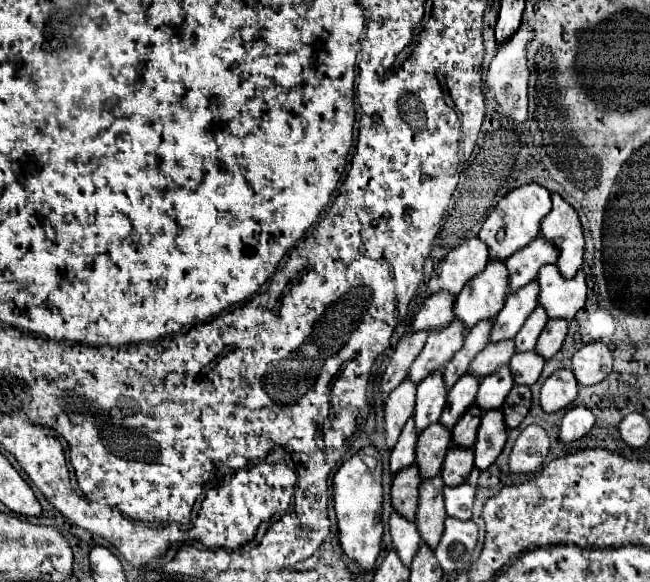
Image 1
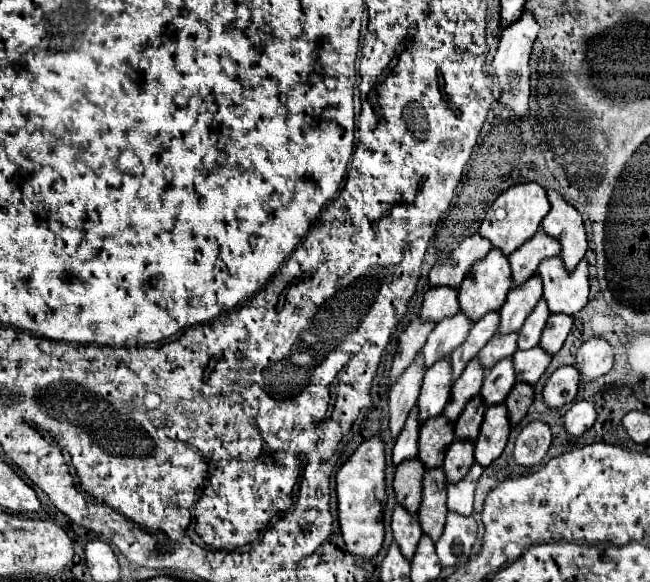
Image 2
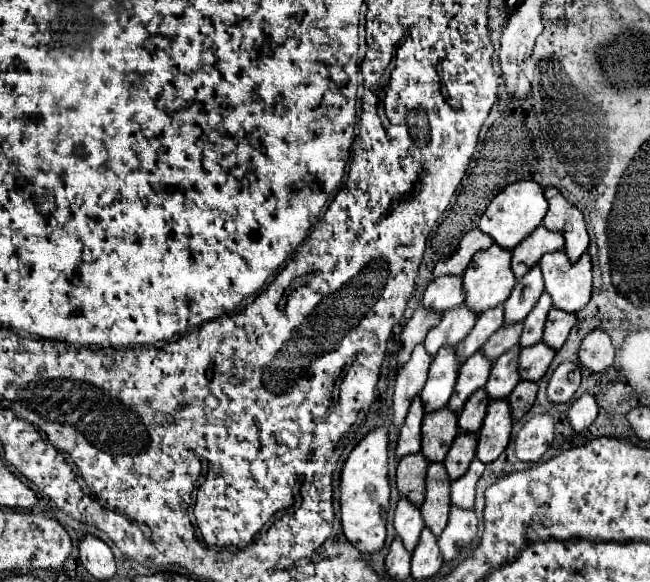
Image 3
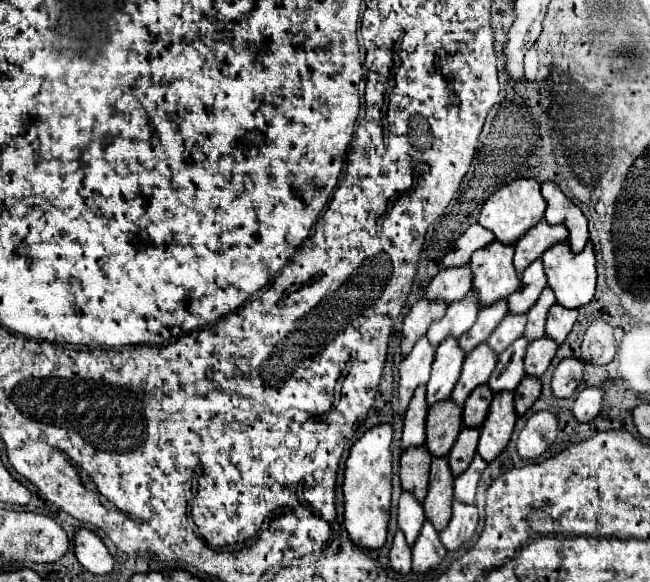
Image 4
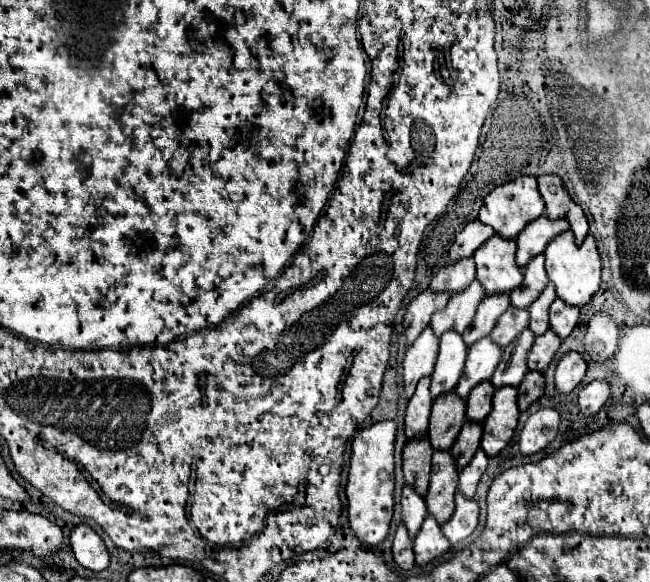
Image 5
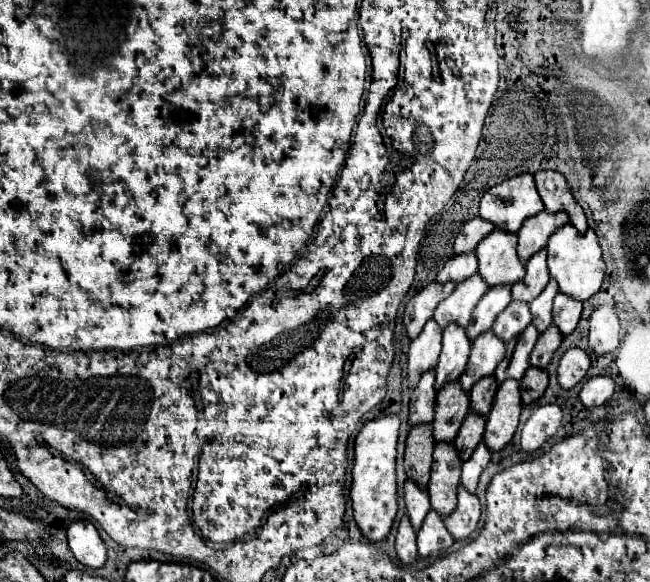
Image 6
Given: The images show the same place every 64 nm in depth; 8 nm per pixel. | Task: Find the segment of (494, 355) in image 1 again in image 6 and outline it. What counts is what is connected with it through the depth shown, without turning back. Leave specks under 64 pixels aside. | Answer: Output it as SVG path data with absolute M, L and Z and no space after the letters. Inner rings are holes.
M510 302L506 306L506 310L496 318L494 326L492 326L492 332L508 342L516 336L520 336L520 332L530 324L532 316L530 316L530 310L528 310L528 304L516 304L516 302Z

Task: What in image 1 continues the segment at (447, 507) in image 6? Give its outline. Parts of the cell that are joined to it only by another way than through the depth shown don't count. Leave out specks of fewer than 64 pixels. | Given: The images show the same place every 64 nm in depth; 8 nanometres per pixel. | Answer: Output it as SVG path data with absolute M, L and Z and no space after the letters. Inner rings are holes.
M440 476L426 480L420 484L420 496L418 496L418 512L416 512L416 526L422 536L422 542L428 544L430 550L434 550L442 538L444 532L444 500L442 500L442 488L444 482Z

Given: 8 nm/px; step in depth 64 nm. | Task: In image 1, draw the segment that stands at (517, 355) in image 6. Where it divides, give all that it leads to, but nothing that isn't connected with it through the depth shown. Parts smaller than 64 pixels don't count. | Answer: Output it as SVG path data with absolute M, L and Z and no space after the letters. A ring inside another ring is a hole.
M508 366L500 368L500 372L480 380L480 388L478 388L478 394L476 394L476 406L482 412L502 408L512 386L514 386L514 380L512 380L510 368Z

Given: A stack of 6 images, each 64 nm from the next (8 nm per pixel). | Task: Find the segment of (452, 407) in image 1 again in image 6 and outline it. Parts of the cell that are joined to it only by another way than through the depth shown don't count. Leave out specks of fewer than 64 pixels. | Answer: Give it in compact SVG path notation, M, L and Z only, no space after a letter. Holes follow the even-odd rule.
M486 332L486 336L480 336L472 342L470 358L466 364L466 370L460 376L460 386L464 392L470 392L470 388L484 376L492 376L498 362L504 358L506 346L502 340L496 340L492 332Z

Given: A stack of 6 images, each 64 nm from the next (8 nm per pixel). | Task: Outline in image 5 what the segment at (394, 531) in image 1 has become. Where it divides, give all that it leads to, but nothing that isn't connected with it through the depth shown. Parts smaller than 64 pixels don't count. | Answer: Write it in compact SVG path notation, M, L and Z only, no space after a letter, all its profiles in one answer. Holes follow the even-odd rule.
M404 486L400 504L402 504L402 522L408 528L410 540L414 540L420 526L422 526L422 522L424 522L424 518L426 518L424 498L420 498L410 486Z

